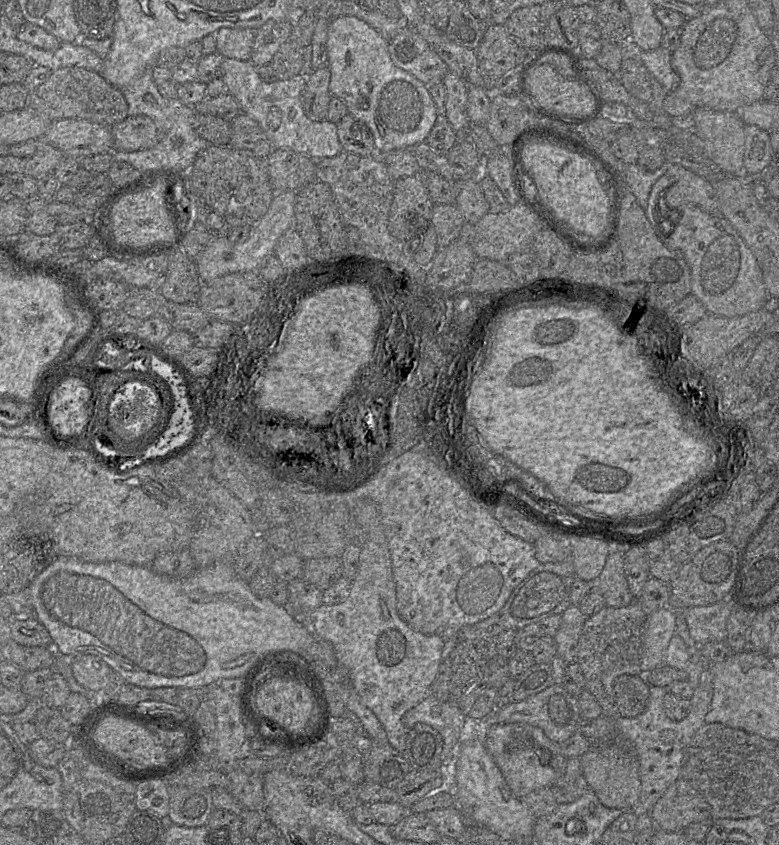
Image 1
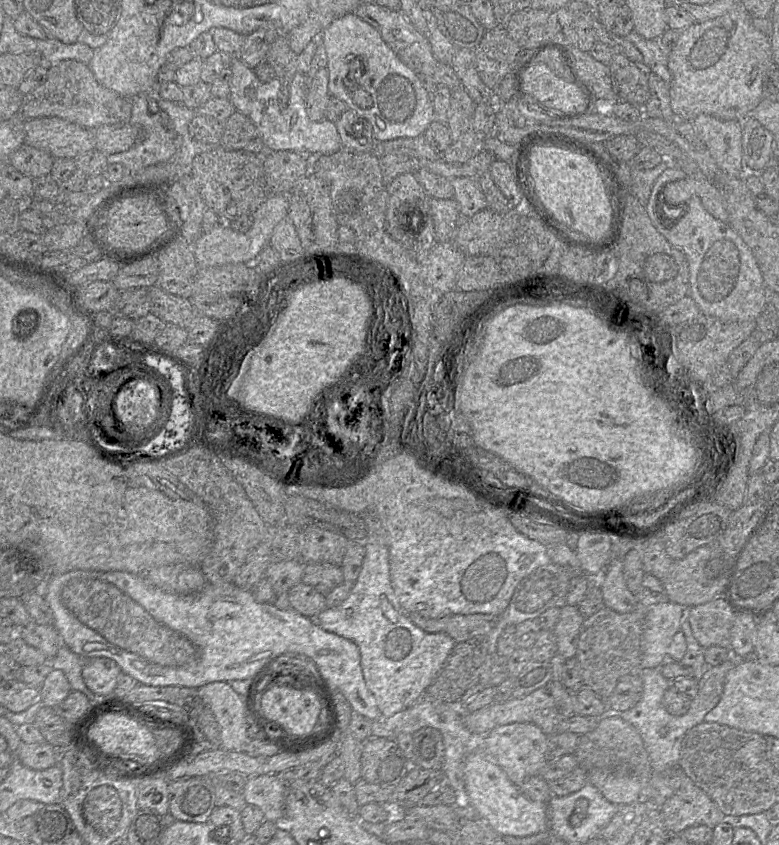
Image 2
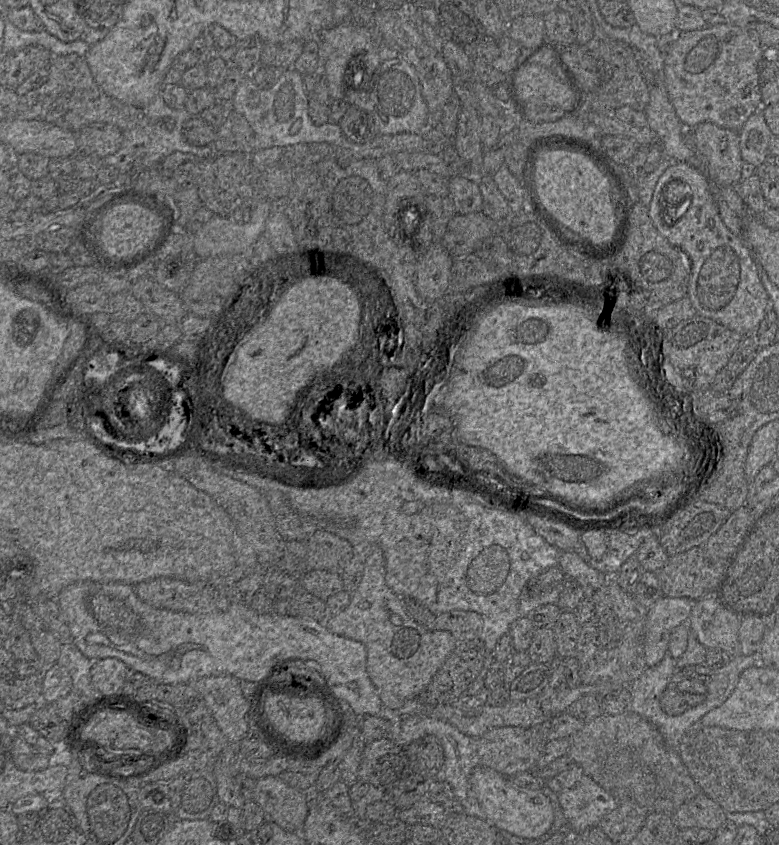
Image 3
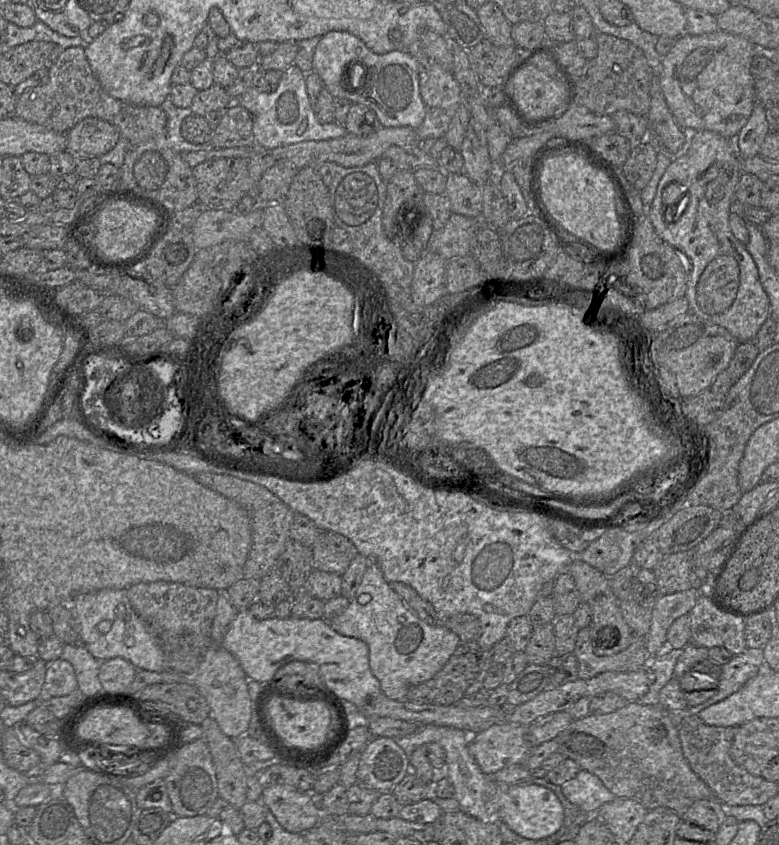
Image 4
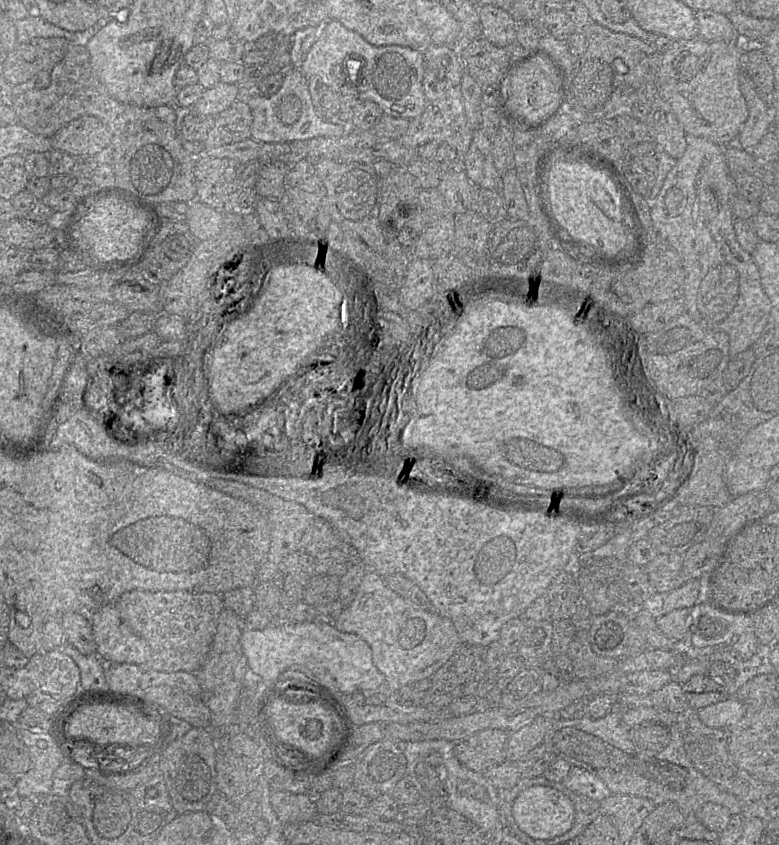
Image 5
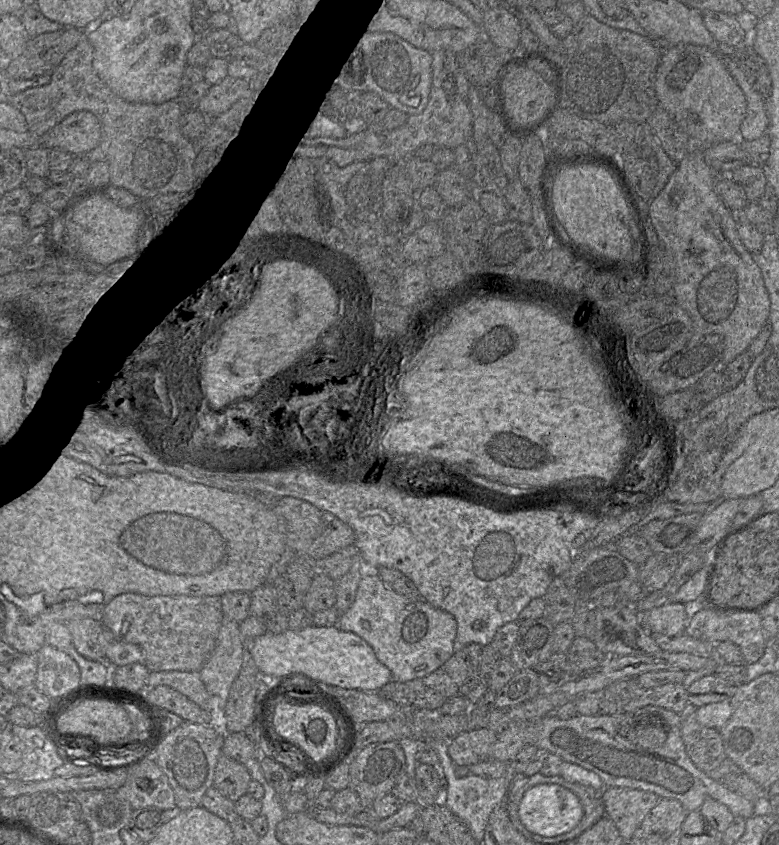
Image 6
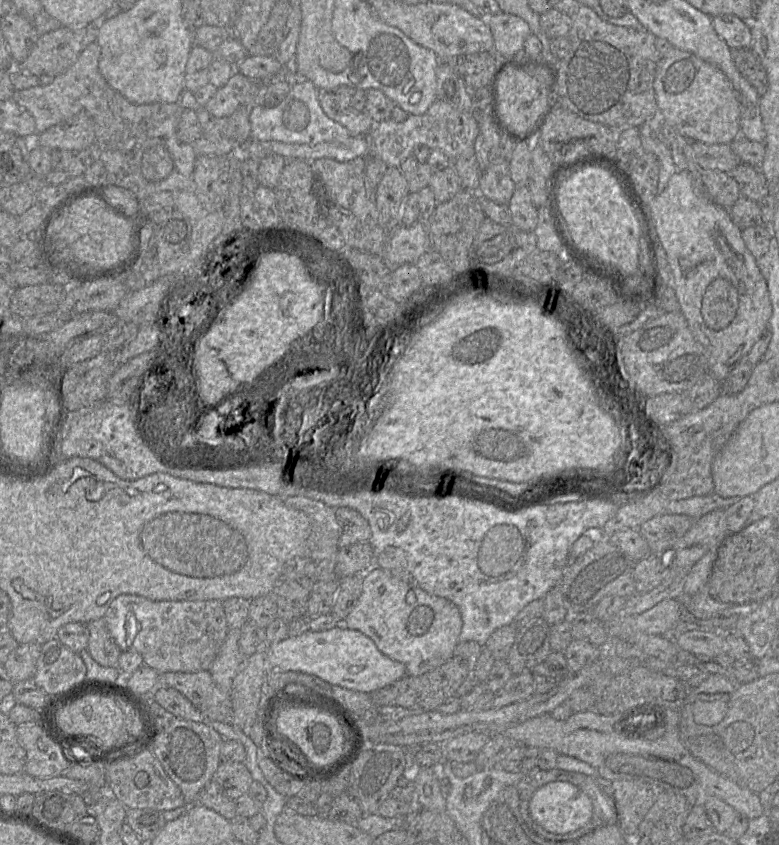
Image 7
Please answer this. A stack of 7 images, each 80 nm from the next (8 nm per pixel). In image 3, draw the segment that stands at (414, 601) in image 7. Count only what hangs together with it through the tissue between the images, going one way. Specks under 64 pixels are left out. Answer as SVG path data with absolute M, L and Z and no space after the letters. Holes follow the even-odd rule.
M378 545L365 549L363 576L351 594L350 604L335 615L328 615L324 625L331 633L364 644L367 651L366 670L386 710L399 710L414 703L458 643L450 632L428 630L407 613L405 600L395 594L385 582L385 558Z

